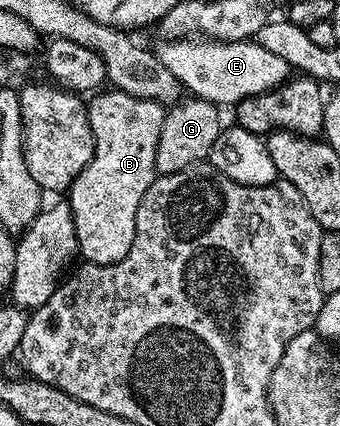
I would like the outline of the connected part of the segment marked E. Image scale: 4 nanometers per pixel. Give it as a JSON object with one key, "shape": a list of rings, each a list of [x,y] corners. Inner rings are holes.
{"shape":[[[183,39],[163,44],[156,57],[166,73],[176,75],[179,86],[196,97],[212,101],[219,107],[237,106],[239,101],[257,93],[277,89],[291,76],[290,64],[272,51],[264,51],[257,40],[216,41],[213,39]]]}

